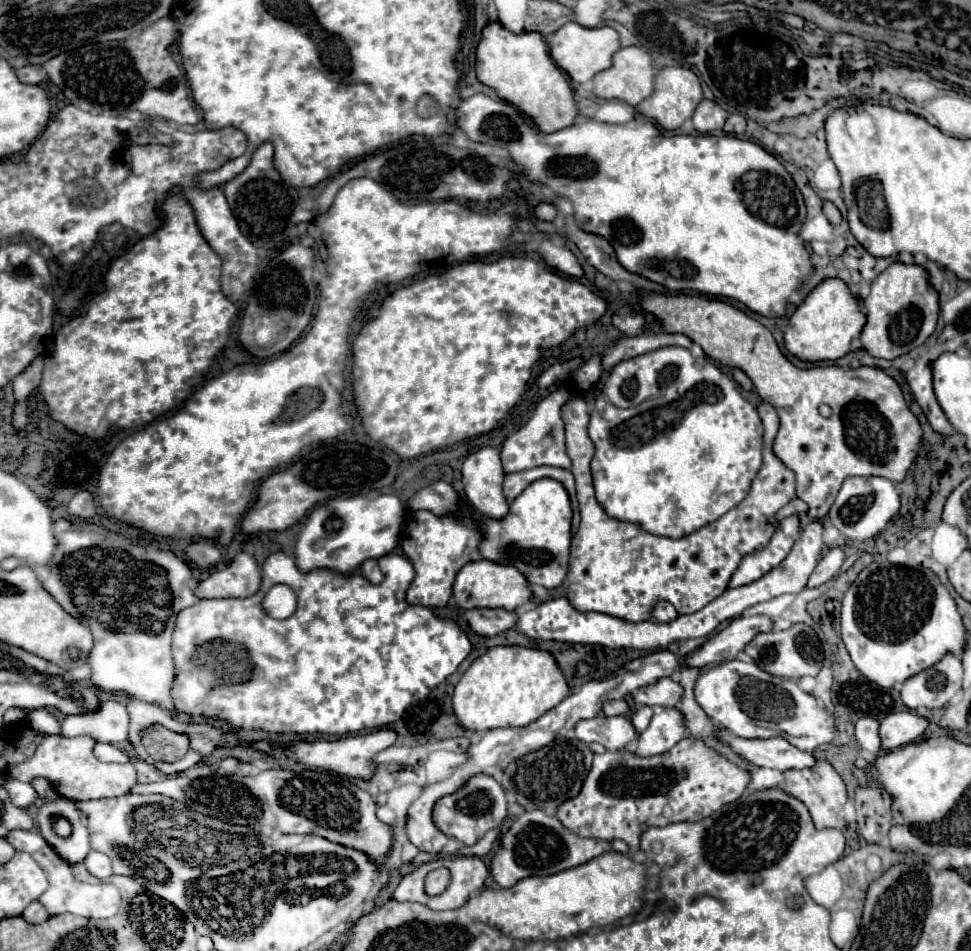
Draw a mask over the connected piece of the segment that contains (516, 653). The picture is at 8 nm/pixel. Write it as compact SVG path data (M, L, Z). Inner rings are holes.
M498 645L480 655L462 675L454 689L452 707L464 729L490 731L528 725L568 695L570 685L552 653L520 645Z

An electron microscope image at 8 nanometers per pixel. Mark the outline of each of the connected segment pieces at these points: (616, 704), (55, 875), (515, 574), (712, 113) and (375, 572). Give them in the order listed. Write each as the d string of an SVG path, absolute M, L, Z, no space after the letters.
M618 699L618 701L608 701L604 705L604 715L612 717L612 715L628 715L632 711L632 707L628 705L628 701Z
M12 831L6 835L6 841L16 847L18 851L26 851L30 853L38 865L44 869L46 877L48 877L48 889L46 893L40 897L40 903L46 907L46 911L50 915L60 915L60 913L72 913L72 915L80 915L80 917L88 917L88 919L106 919L106 917L114 917L120 907L122 907L122 899L120 899L120 891L110 885L110 883L98 883L98 885L90 885L90 883L80 883L72 877L70 865L66 861L60 859L60 855L44 841L44 837L38 831Z
M480 559L480 561L464 565L458 571L452 597L460 609L474 609L474 607L498 609L500 607L506 611L514 611L516 607L530 601L532 591L528 587L524 575L518 569L514 569L510 565L498 565L498 563L490 563L486 559Z
M702 99L692 115L692 123L698 133L712 133L724 127L726 117L728 117L728 111L724 111L718 103Z
M374 559L364 561L364 563L360 565L360 573L362 573L370 583L380 583L380 581L384 581L384 573L380 571L380 567L378 567L378 563L376 563Z

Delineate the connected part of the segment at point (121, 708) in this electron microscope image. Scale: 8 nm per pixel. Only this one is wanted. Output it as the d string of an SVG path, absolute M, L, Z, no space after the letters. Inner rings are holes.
M102 701L98 709L92 713L78 713L72 717L64 717L62 735L76 737L84 735L96 737L102 743L122 743L128 735L128 713L126 705L120 701Z

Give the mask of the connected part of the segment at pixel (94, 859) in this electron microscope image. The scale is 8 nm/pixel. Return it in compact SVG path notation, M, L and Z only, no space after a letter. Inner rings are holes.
M92 851L86 859L84 859L84 865L86 869L98 877L98 879L106 879L112 875L112 865L110 865L110 859L104 855L104 853L96 853Z

